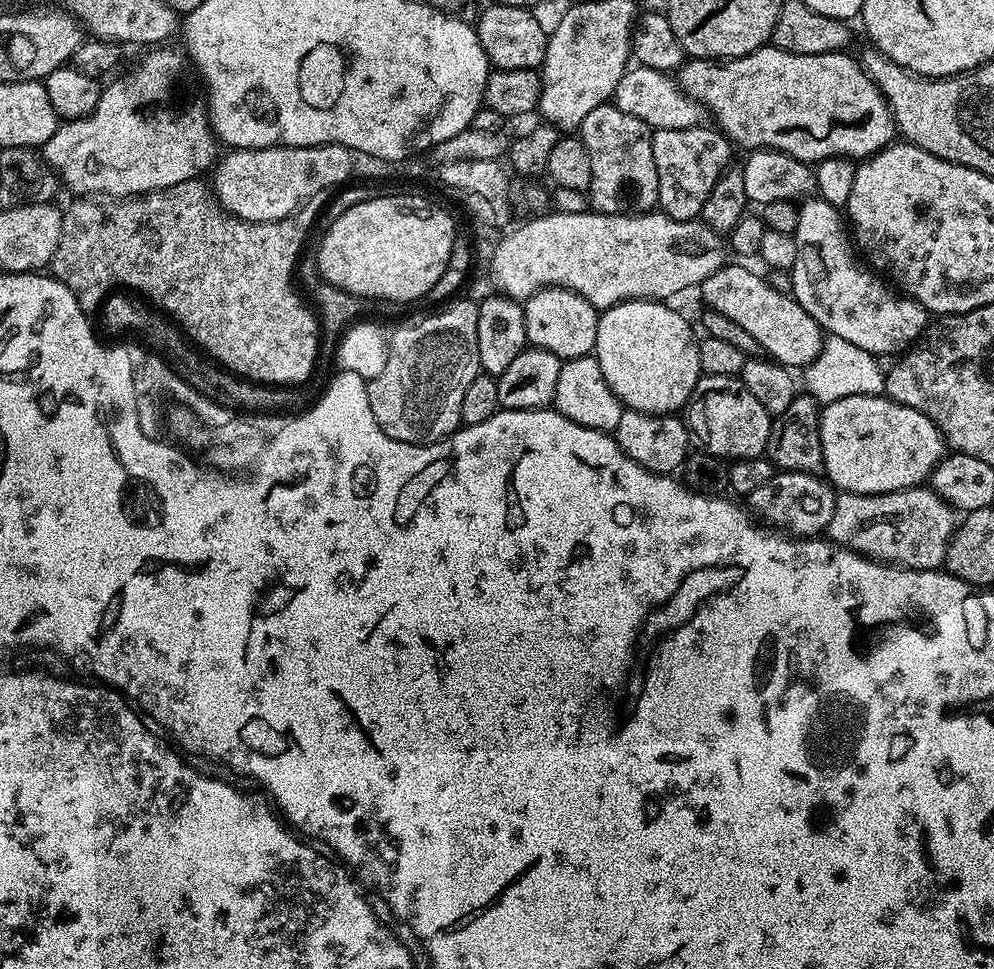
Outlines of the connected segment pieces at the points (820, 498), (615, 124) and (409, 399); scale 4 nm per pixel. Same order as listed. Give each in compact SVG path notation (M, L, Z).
M780 470L768 481L747 493L746 500L772 523L778 524L802 538L812 538L827 529L834 518L837 489L823 475L815 471Z
M605 102L594 106L590 114L581 122L578 135L583 140L586 150L590 150L590 168L592 187L590 200L602 212L647 212L660 203L658 198L658 166L654 162L652 145L653 129L642 118L620 108L615 102Z
M458 299L441 312L391 329L385 369L375 378L370 395L376 416L399 439L443 438L461 427L462 398L482 369L478 350L480 309L475 299Z

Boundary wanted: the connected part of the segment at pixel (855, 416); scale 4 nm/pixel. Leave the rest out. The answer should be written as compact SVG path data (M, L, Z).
M862 392L860 394L850 394L837 400L827 401L820 410L820 437L822 438L822 454L824 455L823 471L826 473L827 479L837 489L846 492L893 492L902 488L915 488L923 485L931 477L937 462L940 461L941 456L945 455L946 452L946 437L927 414L906 404L899 404L899 402L887 394Z

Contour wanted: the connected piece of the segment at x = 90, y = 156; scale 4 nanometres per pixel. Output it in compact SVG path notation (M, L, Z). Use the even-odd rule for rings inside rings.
M152 46L147 49L148 52L136 64L133 72L128 72L125 76L120 76L112 85L105 87L100 93L100 101L98 106L94 106L94 110L88 116L77 116L68 118L63 121L54 130L54 134L49 140L42 145L42 154L53 169L59 174L65 185L68 184L73 188L76 194L107 194L109 196L134 196L145 192L152 192L158 188L169 188L183 180L191 180L199 177L200 172L204 172L213 167L218 159L218 151L216 152L216 142L218 144L218 136L213 131L213 124L210 119L210 112L207 107L204 108L184 89L184 71L190 66L189 57L186 55L185 49L180 48L164 48L168 46Z

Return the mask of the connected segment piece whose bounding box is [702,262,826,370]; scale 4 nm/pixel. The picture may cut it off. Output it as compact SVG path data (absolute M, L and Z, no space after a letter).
M728 262L724 267L714 270L714 274L704 280L702 291L708 306L736 324L742 324L759 345L764 344L771 359L779 360L793 370L800 370L811 364L824 345L826 336L822 325L796 299L787 291L779 292L758 273L751 272L740 264Z

